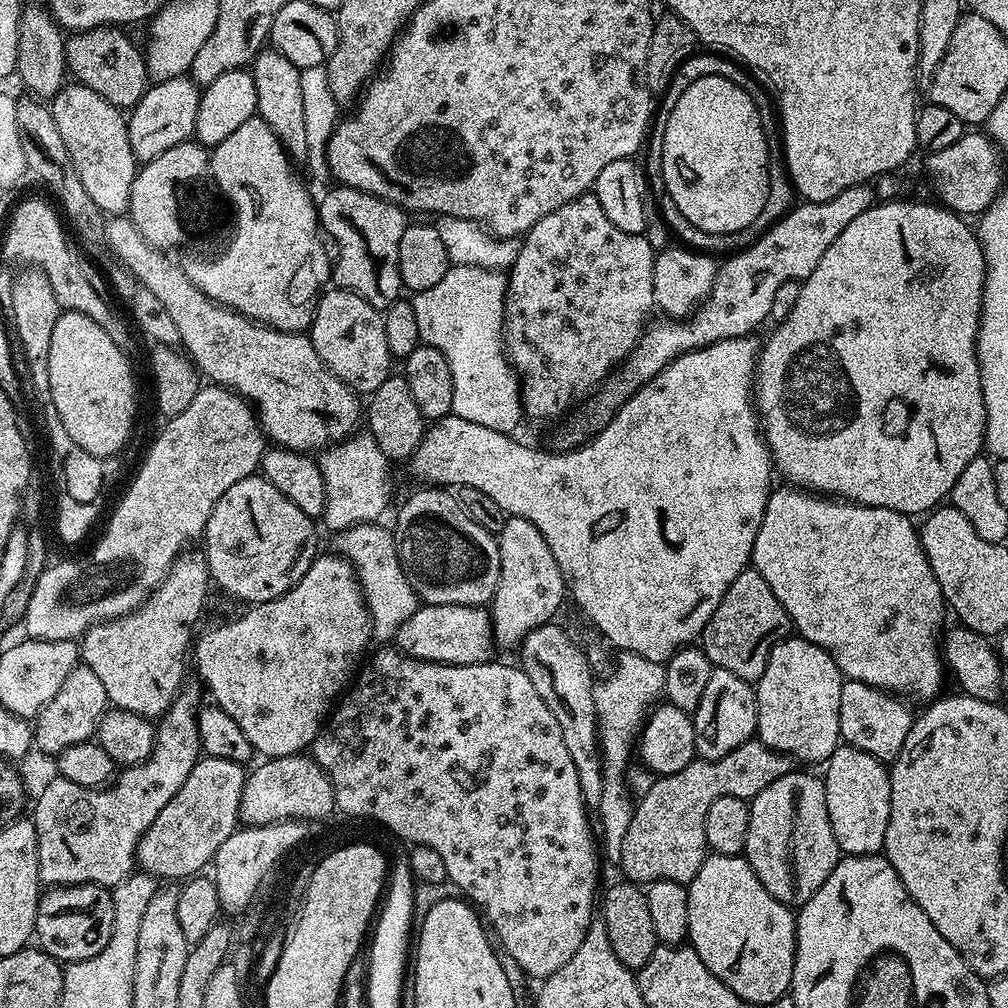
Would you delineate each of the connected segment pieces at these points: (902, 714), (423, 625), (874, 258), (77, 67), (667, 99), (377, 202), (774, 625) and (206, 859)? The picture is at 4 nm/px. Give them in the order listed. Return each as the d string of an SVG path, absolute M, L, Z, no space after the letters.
M845 679L842 686L842 702L838 702L841 741L847 747L862 750L879 760L895 760L906 742L906 734L910 734L914 719L914 712L903 703L907 704L899 695L883 692L880 688L857 680Z
M424 604L396 631L394 644L405 656L439 664L483 664L491 661L492 618L487 607Z
M897 198L895 200L885 200L883 202L873 203L870 210L866 210L862 214L858 214L858 218L854 218L854 222L850 222L850 226L846 226L846 230L842 230L842 234L838 234L838 238L834 238L834 242L830 246L830 250L826 250L826 254L822 254L822 262L818 262L818 266L814 266L814 270L801 283L801 293L798 295L798 302L794 304L793 310L786 319L777 323L772 329L772 337L767 341L763 341L760 350L760 359L756 361L756 383L754 385L754 399L756 402L756 411L762 421L762 431L764 441L768 443L768 449L772 451L772 463L775 471L785 476L789 485L795 486L801 490L807 490L817 494L823 494L829 498L839 498L845 502L854 504L869 504L870 506L878 506L879 508L889 508L895 512L903 512L905 516L915 517L915 512L919 514L927 514L941 503L940 500L949 495L954 486L954 482L958 478L958 474L962 474L962 470L966 470L966 466L970 466L970 462L975 456L981 455L982 449L985 447L984 435L986 434L986 406L984 405L984 395L982 394L982 378L980 377L980 363L978 362L978 354L976 353L976 339L978 338L978 330L980 329L980 307L984 301L984 251L980 245L979 235L967 224L969 222L963 215L957 215L948 207L943 207L939 203L927 204L924 200L904 200L905 198Z
M116 26L91 28L85 32L69 35L64 41L64 57L68 63L67 71L72 72L77 81L85 84L94 94L106 98L116 108L131 110L140 101L142 94L150 87L147 74L146 56L132 45L127 31Z
M747 71L744 72L735 73L734 79L738 86L742 86L742 90L746 90L750 94L750 98L754 98L754 106L758 106L758 114L762 122L762 130L766 134L768 154L770 157L766 206L762 206L762 214L758 214L758 218L754 218L754 222L750 222L750 226L738 230L733 236L706 234L706 230L698 230L698 226L694 226L694 222L686 222L686 218L682 218L682 210L678 210L678 206L674 206L674 198L670 198L670 194L666 190L664 179L662 178L662 138L666 134L666 122L668 121L667 112L674 110L674 102L678 102L678 98L680 97L681 85L679 83L673 82L672 85L664 91L663 97L658 104L659 111L653 115L650 121L650 127L646 133L646 151L643 153L643 156L645 156L644 160L642 159L642 172L646 177L646 184L650 189L651 199L652 196L656 199L656 204L660 207L660 212L664 215L665 222L684 239L681 241L683 241L687 247L693 250L699 250L705 254L717 254L716 252L732 254L741 248L748 248L756 239L763 236L773 224L777 224L794 204L794 199L792 200L792 196L794 197L792 178L789 176L788 166L784 162L784 133L780 127L778 109L768 89L763 86L758 86L756 77Z
M332 186L325 192L328 193L318 200L318 215L321 229L326 236L328 232L337 248L337 260L335 256L330 268L331 283L358 294L370 306L381 310L390 307L402 296L398 242L402 242L402 234L410 223L405 209L357 188Z
M749 566L730 582L730 590L726 590L722 602L718 602L718 610L714 610L704 628L702 647L713 668L730 670L730 674L738 674L738 678L755 682L762 678L762 670L766 670L770 650L793 632L790 614L786 614L782 602L774 598L774 590L770 590L766 578Z
M204 756L197 760L178 794L162 806L158 818L154 818L146 834L142 834L136 847L139 871L148 872L164 882L183 882L203 873L216 857L218 846L222 846L241 823L240 803L245 775L245 765L226 758Z

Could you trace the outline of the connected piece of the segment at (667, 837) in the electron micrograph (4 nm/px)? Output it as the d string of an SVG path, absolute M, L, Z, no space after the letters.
M759 738L747 740L738 750L730 750L717 760L701 760L699 758L690 762L690 766L682 766L678 774L670 774L653 779L648 793L639 797L638 803L632 809L630 818L630 830L626 830L626 838L622 838L622 866L621 873L631 883L647 886L656 880L673 880L685 886L698 874L705 856L710 849L706 842L706 813L710 806L718 802L723 796L740 796L744 800L751 801L753 796L762 794L770 782L778 782L787 772L793 771L794 761L790 756L783 756L773 748L767 748Z

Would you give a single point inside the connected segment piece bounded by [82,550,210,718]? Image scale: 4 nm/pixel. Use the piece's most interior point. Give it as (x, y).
(139, 658)

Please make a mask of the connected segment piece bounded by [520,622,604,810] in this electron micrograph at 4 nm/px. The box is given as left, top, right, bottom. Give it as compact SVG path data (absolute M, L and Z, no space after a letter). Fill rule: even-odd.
M557 623L544 624L538 630L531 631L526 636L520 647L522 661L520 667L530 682L534 685L541 695L542 700L546 702L550 708L550 712L554 714L554 718L558 721L558 728L565 739L566 750L570 751L570 756L574 760L574 766L578 770L579 785L582 786L582 794L584 804L589 809L599 809L602 800L602 786L604 785L603 761L601 753L598 749L598 721L596 719L596 703L595 703L595 687L594 674L588 665L585 651L569 638L567 632Z

